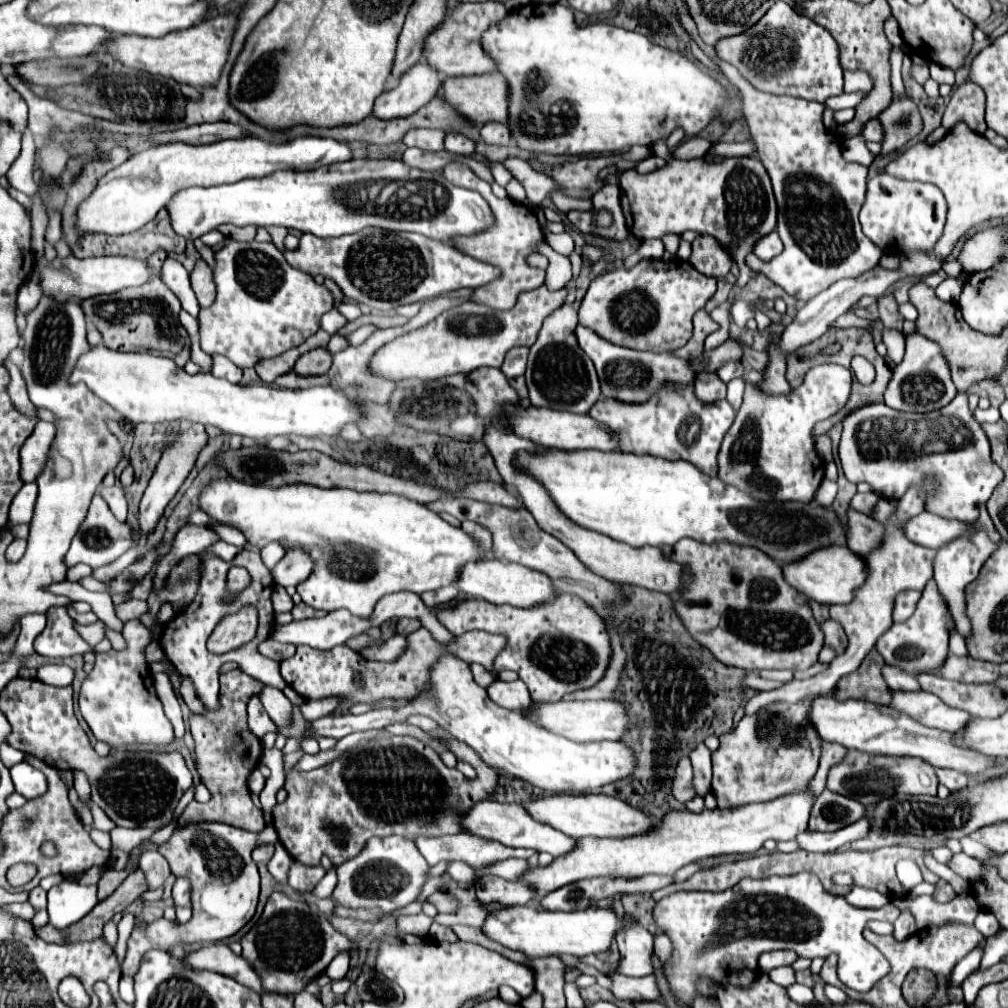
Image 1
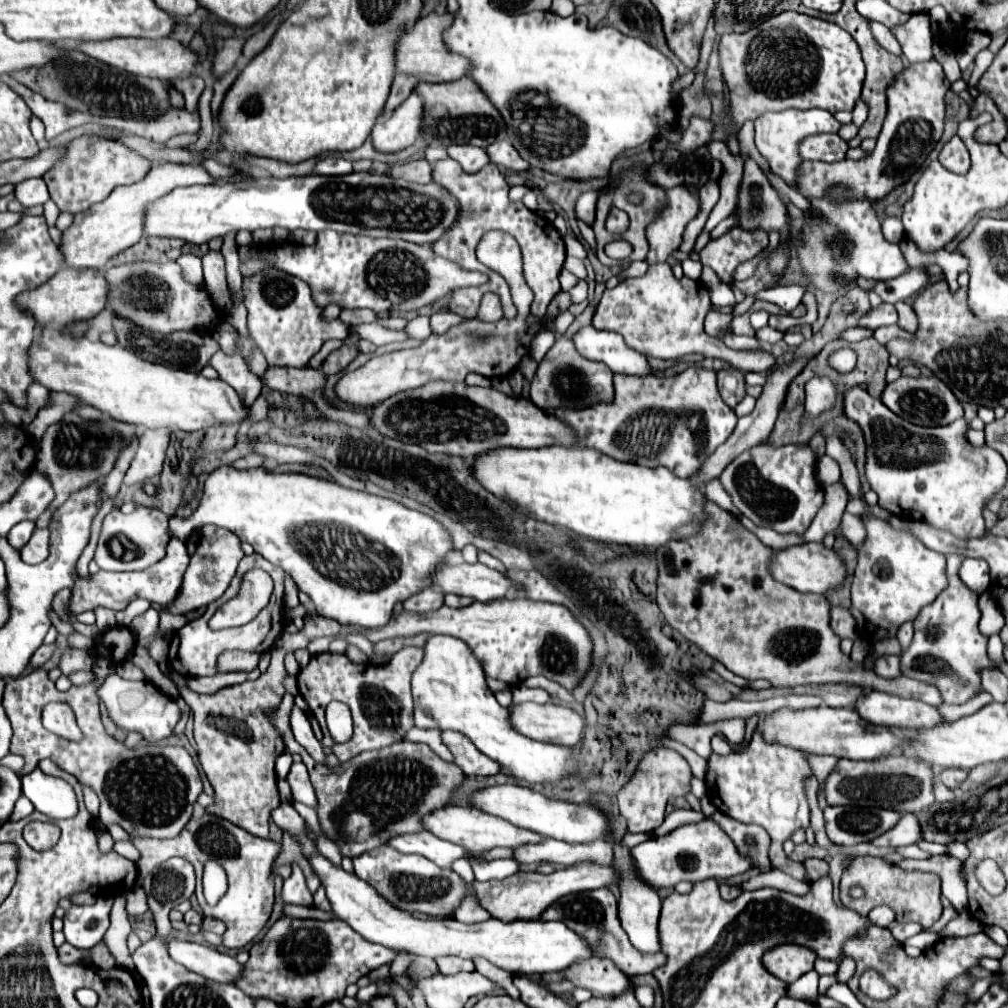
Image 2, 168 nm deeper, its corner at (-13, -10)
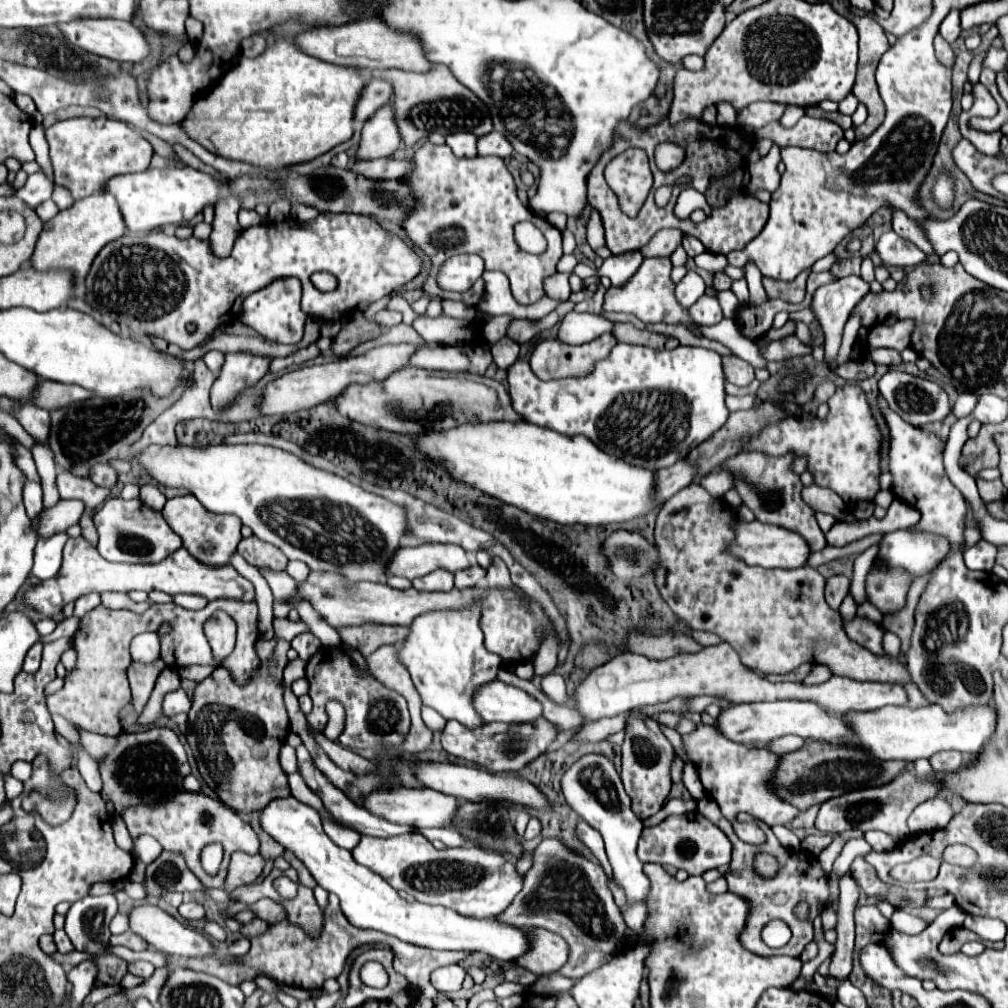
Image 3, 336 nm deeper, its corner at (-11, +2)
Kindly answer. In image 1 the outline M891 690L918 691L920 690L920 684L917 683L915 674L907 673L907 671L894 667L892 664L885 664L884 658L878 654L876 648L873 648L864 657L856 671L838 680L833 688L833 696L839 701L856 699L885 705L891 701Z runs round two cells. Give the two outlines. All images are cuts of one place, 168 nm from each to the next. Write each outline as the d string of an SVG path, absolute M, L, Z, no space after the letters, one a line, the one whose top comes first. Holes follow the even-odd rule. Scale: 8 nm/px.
M871 649L856 671L838 680L833 688L833 696L839 701L856 699L877 705L890 703L891 690L883 678L884 665L884 658L877 649Z
M885 664L883 667L883 678L889 690L918 691L920 684L917 683L915 674L907 673L892 664Z

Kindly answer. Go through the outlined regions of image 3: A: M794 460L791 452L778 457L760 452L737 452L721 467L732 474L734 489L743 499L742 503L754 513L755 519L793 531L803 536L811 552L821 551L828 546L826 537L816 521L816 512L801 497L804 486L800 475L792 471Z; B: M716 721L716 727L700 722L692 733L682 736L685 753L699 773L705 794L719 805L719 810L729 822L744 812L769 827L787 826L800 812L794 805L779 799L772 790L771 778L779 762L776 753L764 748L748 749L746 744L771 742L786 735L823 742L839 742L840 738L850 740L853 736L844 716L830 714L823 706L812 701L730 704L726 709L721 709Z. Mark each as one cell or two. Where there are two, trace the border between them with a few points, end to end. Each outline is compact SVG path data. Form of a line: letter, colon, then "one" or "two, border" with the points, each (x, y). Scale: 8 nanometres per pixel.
A: one
B: two, border (716, 727), (722, 736), (745, 744)

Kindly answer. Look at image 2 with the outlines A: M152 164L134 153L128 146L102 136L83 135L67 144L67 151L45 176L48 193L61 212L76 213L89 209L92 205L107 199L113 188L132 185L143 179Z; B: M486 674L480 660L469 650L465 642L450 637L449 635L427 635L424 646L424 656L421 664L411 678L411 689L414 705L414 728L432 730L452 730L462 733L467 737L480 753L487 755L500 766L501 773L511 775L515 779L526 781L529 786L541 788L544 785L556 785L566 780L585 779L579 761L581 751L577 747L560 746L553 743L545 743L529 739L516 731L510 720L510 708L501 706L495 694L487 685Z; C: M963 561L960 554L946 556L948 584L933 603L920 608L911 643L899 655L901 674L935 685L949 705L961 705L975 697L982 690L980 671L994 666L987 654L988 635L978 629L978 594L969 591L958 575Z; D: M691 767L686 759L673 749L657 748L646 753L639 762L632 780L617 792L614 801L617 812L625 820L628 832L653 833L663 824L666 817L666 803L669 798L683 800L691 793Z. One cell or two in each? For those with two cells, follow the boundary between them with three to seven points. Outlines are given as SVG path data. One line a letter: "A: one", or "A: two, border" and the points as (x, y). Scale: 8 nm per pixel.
A: one
B: one
C: one
D: one

